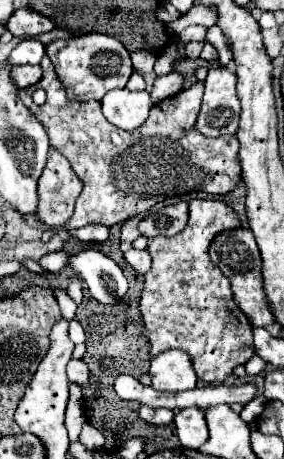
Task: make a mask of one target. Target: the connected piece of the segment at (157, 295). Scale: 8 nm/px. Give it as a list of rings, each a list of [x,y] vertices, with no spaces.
[[[195,198],[195,200],[189,200],[189,222],[177,236],[149,238],[149,254],[153,258],[153,266],[145,274],[145,288],[139,300],[143,334],[151,344],[149,352],[151,356],[157,356],[171,348],[179,348],[187,352],[191,356],[197,376],[207,382],[225,380],[227,376],[231,376],[235,366],[247,364],[247,360],[255,354],[251,322],[231,298],[229,280],[221,272],[217,272],[215,264],[209,260],[209,254],[207,254],[207,248],[213,242],[215,234],[237,228],[237,226],[241,226],[241,220],[225,202]]]

